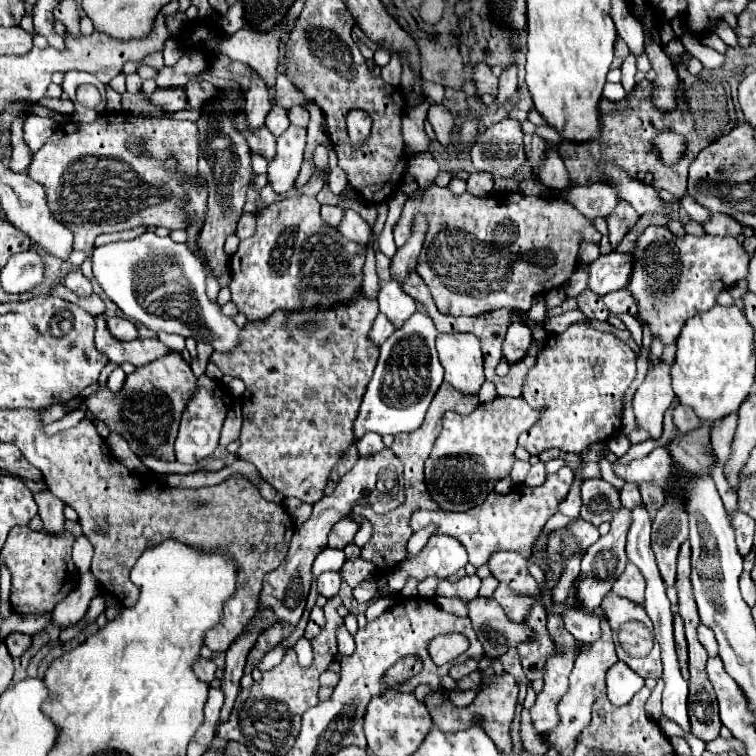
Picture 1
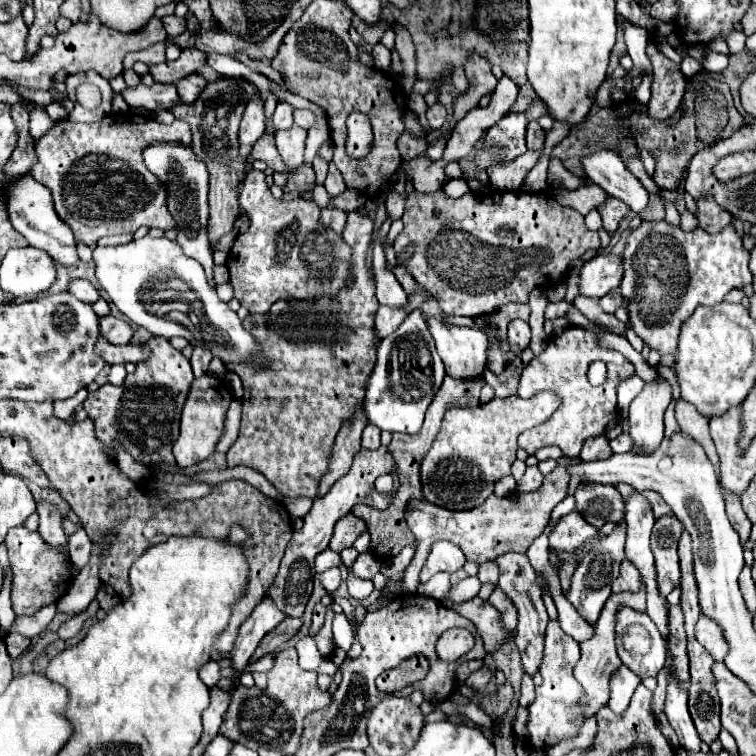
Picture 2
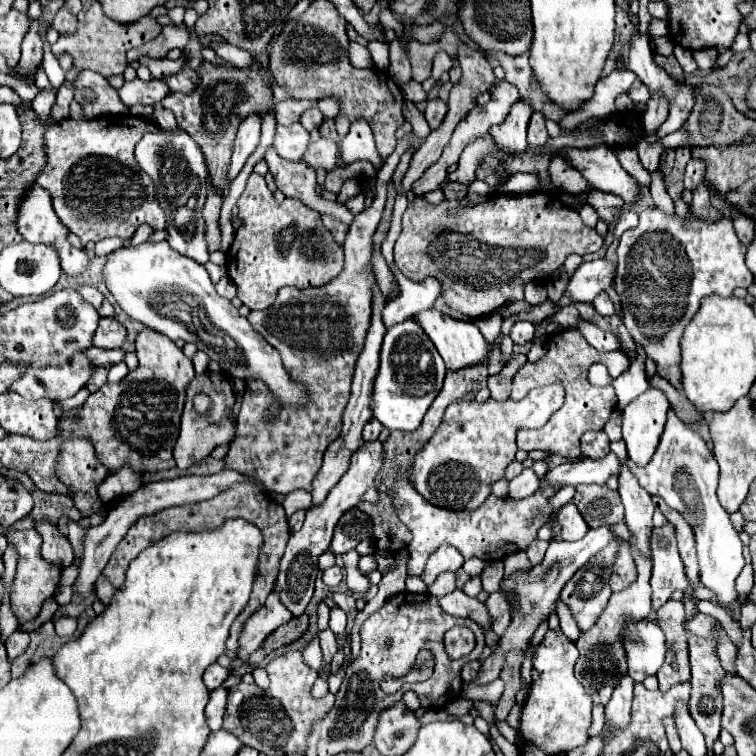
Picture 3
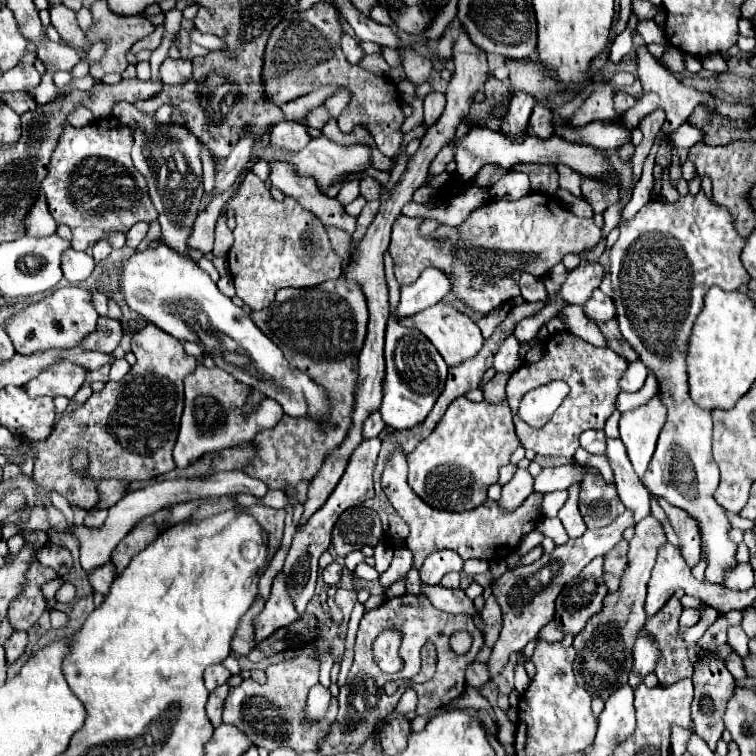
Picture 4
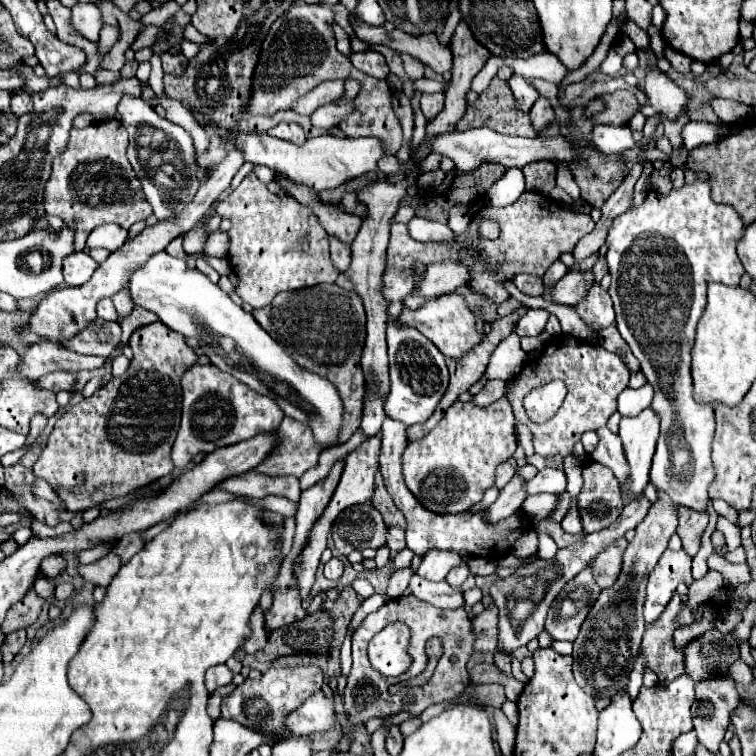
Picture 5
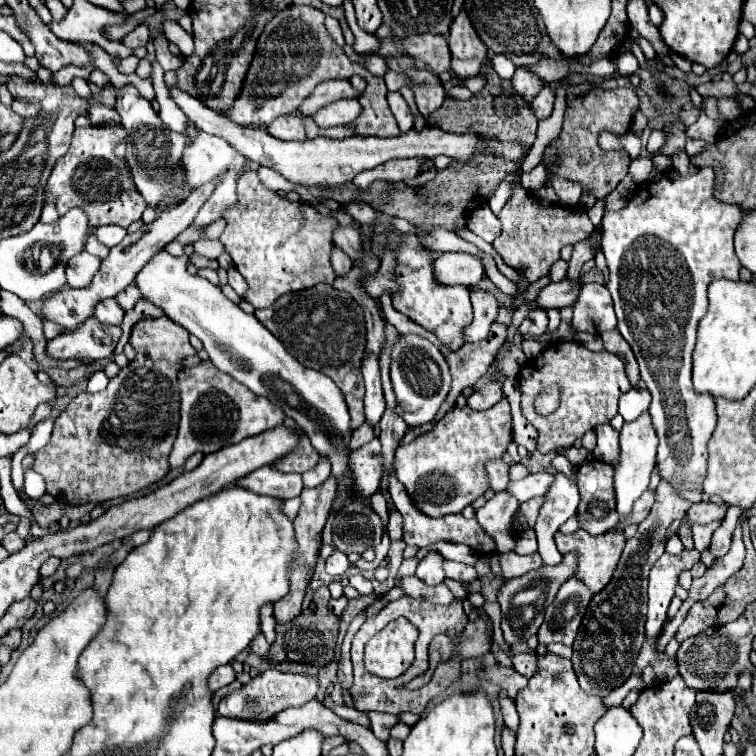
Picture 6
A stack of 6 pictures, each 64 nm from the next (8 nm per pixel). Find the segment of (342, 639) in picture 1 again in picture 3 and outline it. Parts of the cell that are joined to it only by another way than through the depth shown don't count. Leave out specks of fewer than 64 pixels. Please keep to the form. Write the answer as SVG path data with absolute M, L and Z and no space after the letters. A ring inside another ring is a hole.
M335 607L330 610L329 628L336 635L343 635L347 626L347 616L344 611Z

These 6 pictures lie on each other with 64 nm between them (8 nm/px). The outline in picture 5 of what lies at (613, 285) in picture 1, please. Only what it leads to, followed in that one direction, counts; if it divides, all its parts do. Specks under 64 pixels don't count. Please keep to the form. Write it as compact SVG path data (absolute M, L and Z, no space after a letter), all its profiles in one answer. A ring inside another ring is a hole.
M570 270L554 288L546 292L546 298L552 298L558 304L566 306L576 306L590 290L594 284L594 274L592 270Z

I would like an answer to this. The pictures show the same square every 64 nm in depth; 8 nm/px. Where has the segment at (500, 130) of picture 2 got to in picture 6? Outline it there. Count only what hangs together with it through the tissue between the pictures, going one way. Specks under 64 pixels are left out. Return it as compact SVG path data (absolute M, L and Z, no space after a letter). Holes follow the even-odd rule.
M518 68L516 74L514 74L514 78L512 78L512 86L514 86L514 90L524 98L524 102L530 104L530 102L536 98L536 94L542 90L544 82L542 82L538 76L530 74L528 70Z

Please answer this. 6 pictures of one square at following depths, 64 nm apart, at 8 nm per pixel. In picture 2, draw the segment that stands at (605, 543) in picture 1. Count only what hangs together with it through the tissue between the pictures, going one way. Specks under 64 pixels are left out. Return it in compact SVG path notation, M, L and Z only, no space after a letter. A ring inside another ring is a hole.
M618 522L614 532L610 536L604 536L594 548L590 548L580 562L580 566L574 572L572 578L572 588L568 590L568 600L576 610L580 610L580 616L584 616L590 624L596 624L602 606L610 598L610 584L618 576L620 564L624 560L624 540L626 540L626 522Z

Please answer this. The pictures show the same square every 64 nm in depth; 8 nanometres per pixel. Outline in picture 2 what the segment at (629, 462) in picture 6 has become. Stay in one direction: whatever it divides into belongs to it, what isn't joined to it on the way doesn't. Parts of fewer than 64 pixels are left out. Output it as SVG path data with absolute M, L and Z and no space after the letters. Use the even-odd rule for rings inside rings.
M660 376L658 382L644 384L644 390L630 404L630 436L644 452L652 452L664 438L664 410L672 400L670 382Z

